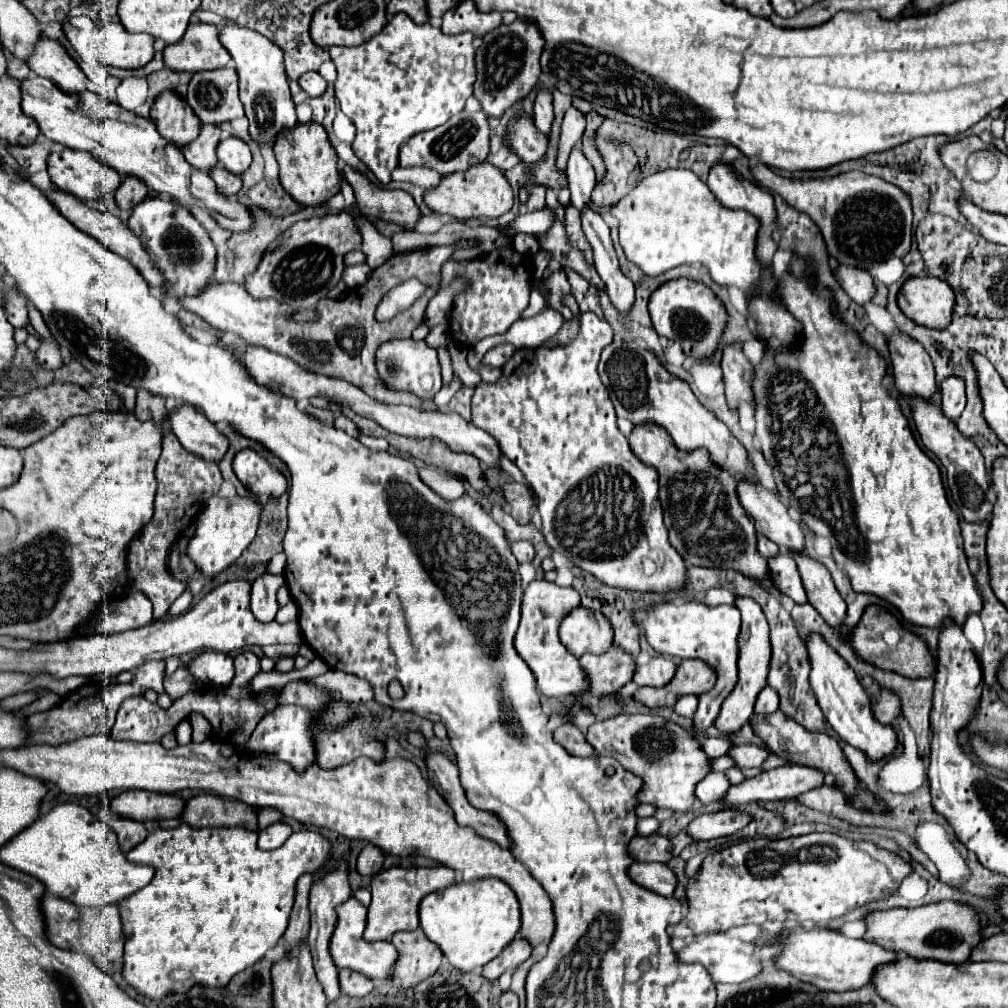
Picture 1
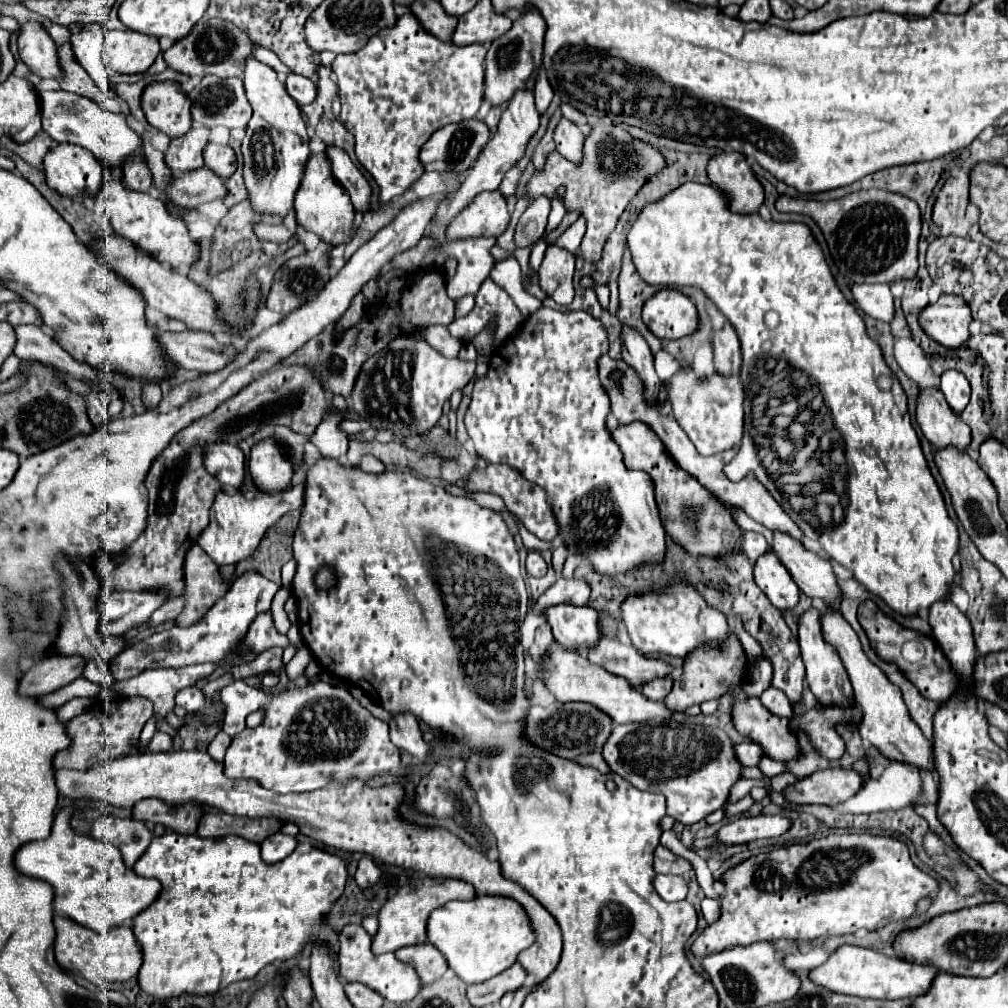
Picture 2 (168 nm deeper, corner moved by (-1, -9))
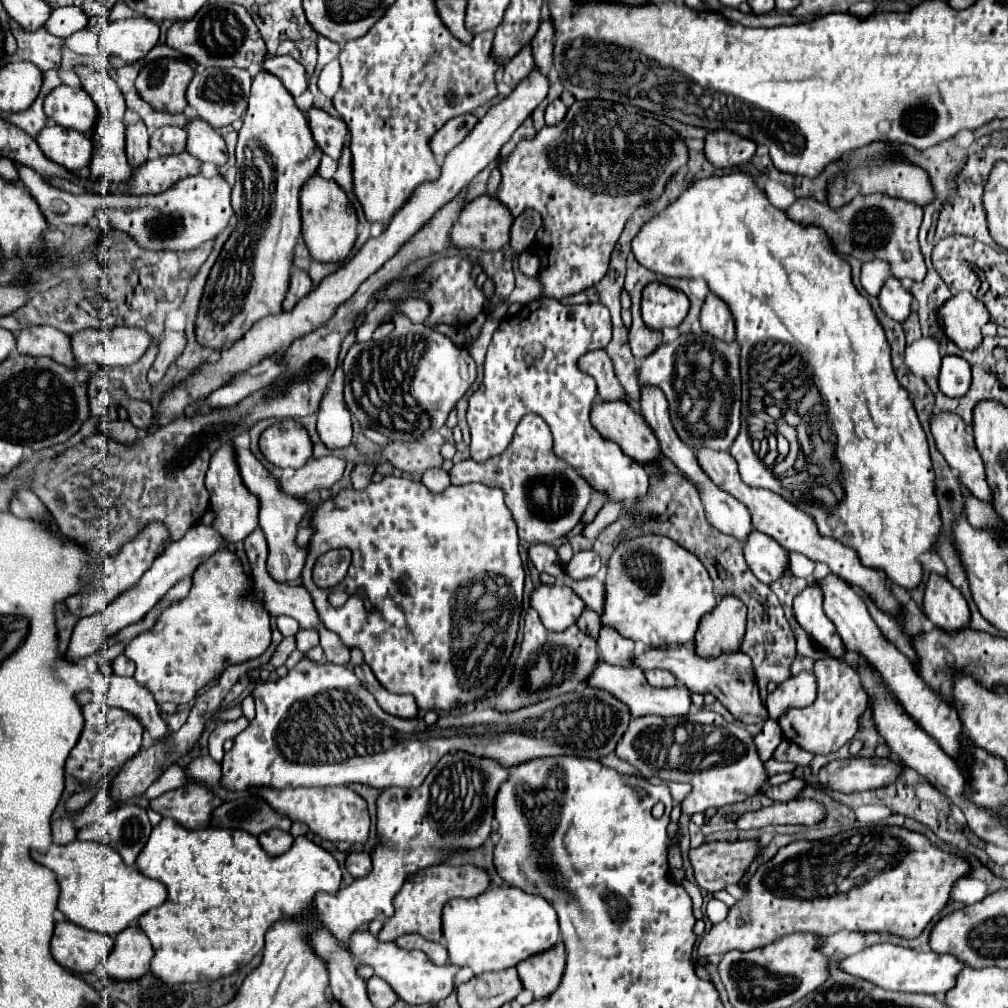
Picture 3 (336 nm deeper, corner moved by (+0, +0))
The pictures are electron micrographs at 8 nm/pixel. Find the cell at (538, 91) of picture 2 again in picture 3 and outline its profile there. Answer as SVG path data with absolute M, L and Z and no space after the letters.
M545 16L543 24L539 26L539 32L531 40L531 52L533 52L535 68L543 76L549 76L549 72L551 72L551 52L553 52L553 24L551 24L549 16Z

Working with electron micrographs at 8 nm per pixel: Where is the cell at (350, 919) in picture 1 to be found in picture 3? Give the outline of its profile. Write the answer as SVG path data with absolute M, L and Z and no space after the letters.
M359 930L353 932L353 936L349 938L349 952L357 964L371 966L373 972L379 978L383 978L393 988L393 992L397 992L397 996L407 1004L425 1004L425 1002L435 1004L447 998L449 992L453 990L453 974L459 970L457 966L451 964L435 966L419 950L403 950L395 942L389 942L389 946L385 946L373 934L359 932Z

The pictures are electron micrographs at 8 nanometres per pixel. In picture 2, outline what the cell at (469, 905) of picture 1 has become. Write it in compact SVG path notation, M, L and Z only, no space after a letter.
M480 895L470 901L450 901L434 909L428 919L428 941L442 951L450 969L464 983L472 985L484 983L512 967L518 953L528 949L536 941L536 935L528 913L518 901L498 895Z

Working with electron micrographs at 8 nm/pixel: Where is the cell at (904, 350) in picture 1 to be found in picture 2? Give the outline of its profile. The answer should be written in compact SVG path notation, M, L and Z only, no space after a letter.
M938 389L934 393L920 391L916 421L936 449L952 445L958 451L966 451L970 445L970 427L960 421Z

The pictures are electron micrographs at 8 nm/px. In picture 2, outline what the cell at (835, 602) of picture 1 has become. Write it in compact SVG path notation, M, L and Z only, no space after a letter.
M822 613L822 629L824 637L830 645L836 647L840 653L844 667L850 675L852 687L854 687L854 701L862 709L862 725L860 725L860 737L874 745L886 759L890 761L902 761L908 765L914 765L918 769L930 769L934 771L932 763L932 741L928 741L920 727L910 719L910 713L902 701L900 689L888 681L888 677L882 673L880 667L876 667L862 651L858 635L854 629L846 623L842 613Z

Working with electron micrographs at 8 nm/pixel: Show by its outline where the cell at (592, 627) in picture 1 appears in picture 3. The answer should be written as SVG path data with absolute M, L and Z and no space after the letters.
M541 584L531 594L531 608L539 612L539 618L547 630L561 632L577 622L577 618L585 610L585 604L565 584Z

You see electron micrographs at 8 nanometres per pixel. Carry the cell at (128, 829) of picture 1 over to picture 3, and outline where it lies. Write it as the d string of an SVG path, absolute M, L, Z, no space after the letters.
M123 804L119 808L109 810L97 822L83 826L77 832L77 838L107 844L109 848L121 854L125 864L133 866L135 858L147 844L149 834L151 824L147 820L147 812L139 806Z

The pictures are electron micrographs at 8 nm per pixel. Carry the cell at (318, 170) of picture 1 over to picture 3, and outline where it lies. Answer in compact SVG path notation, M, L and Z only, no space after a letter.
M315 172L305 182L305 188L301 188L301 222L307 248L315 260L339 262L347 258L357 238L359 220L345 190L333 178L323 178Z

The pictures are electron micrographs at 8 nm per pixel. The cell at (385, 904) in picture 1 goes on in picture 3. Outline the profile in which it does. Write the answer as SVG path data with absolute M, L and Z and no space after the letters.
M435 864L429 868L423 868L415 874L411 874L403 888L399 890L399 894L393 898L393 906L395 906L395 914L383 924L381 932L379 932L379 940L381 942L393 942L399 936L405 934L419 934L427 940L433 942L441 942L441 908L447 900L451 898L475 898L477 894L483 894L489 886L489 876L485 870L471 866L471 864L463 864L463 866L447 866L447 864Z

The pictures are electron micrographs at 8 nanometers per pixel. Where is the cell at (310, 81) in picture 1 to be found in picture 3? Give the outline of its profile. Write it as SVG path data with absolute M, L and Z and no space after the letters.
M275 56L273 60L261 64L261 68L275 74L283 82L283 86L291 92L291 96L295 96L295 98L307 90L305 68L291 56Z

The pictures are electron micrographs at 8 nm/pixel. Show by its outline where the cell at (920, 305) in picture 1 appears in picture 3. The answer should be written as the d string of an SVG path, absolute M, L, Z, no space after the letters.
M957 292L939 310L941 330L961 350L973 350L981 344L981 326L989 322L987 308L969 292Z

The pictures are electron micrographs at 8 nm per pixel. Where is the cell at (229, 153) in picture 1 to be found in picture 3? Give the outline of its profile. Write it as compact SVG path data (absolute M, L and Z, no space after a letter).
M195 118L191 124L185 126L187 130L187 152L197 156L201 162L213 162L223 166L227 162L227 146L223 136L205 124L205 120Z

